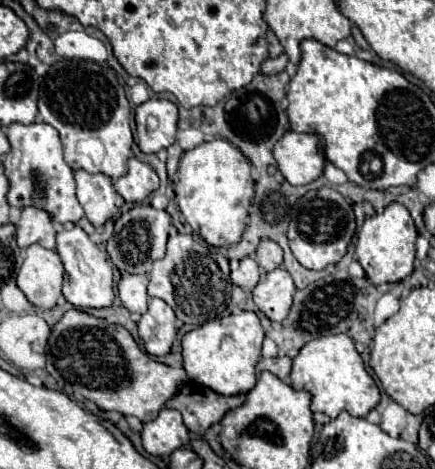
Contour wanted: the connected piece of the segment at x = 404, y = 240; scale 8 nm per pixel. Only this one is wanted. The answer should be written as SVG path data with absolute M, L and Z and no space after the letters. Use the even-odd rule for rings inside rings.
M391 203L389 207L385 207L383 213L365 219L355 245L357 261L363 265L367 277L375 285L403 281L413 271L415 265L415 239L417 229L409 211L399 203Z

